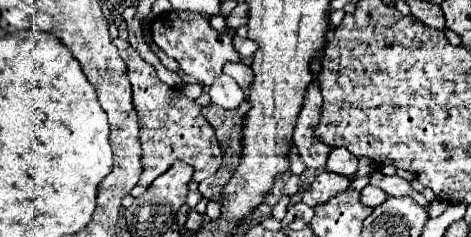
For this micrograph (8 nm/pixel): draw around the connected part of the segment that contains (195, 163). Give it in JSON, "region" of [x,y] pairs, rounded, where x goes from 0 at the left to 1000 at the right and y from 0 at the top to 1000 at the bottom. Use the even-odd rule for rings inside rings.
{"region":[[[244,160],[240,186],[253,203],[253,236],[270,270],[274,346],[282,363],[282,447],[299,532],[295,582],[304,616],[304,658],[299,658],[304,734],[295,776],[278,802],[276,819],[282,831],[304,819],[321,785],[321,768],[376,675],[389,675],[414,709],[414,768],[431,768],[435,751],[452,743],[469,700],[469,633],[452,532],[431,498],[427,456],[414,439],[414,422],[389,405],[380,371],[363,371],[346,354],[333,329],[329,287],[312,270],[270,169]]]}

